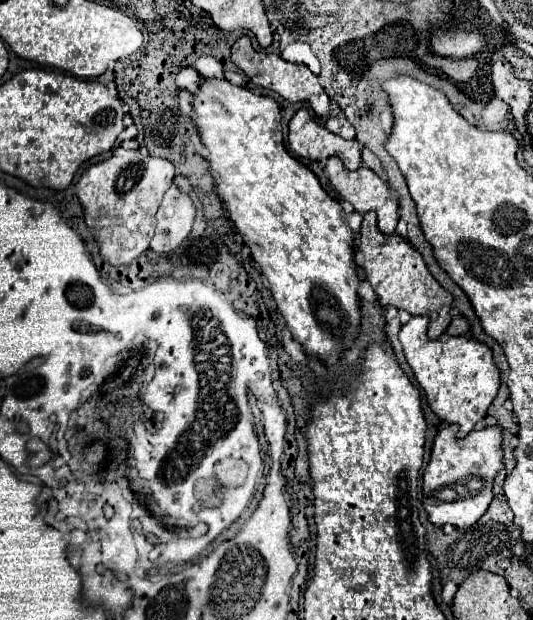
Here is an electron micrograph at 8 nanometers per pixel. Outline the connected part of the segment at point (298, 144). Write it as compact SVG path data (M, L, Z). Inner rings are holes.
M301 107L293 119L289 121L289 147L305 159L327 159L331 155L339 157L347 169L355 171L361 167L361 151L357 147L357 141L343 139L325 127L321 127L311 113Z

